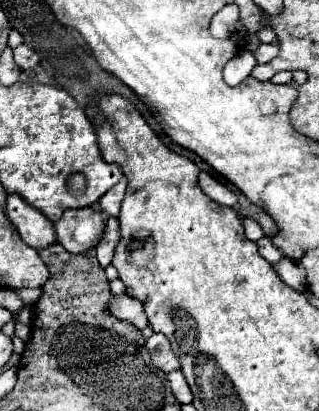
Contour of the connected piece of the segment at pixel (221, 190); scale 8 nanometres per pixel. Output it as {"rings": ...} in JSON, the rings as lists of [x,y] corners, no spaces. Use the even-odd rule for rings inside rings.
{"rings":[[[200,171],[200,175],[198,175],[198,185],[200,185],[200,189],[212,199],[212,201],[216,201],[216,203],[220,203],[220,205],[228,205],[228,207],[232,207],[238,199],[236,199],[236,195],[226,187],[226,185],[222,185],[222,183],[218,183],[210,173],[206,173],[206,171]]]}

